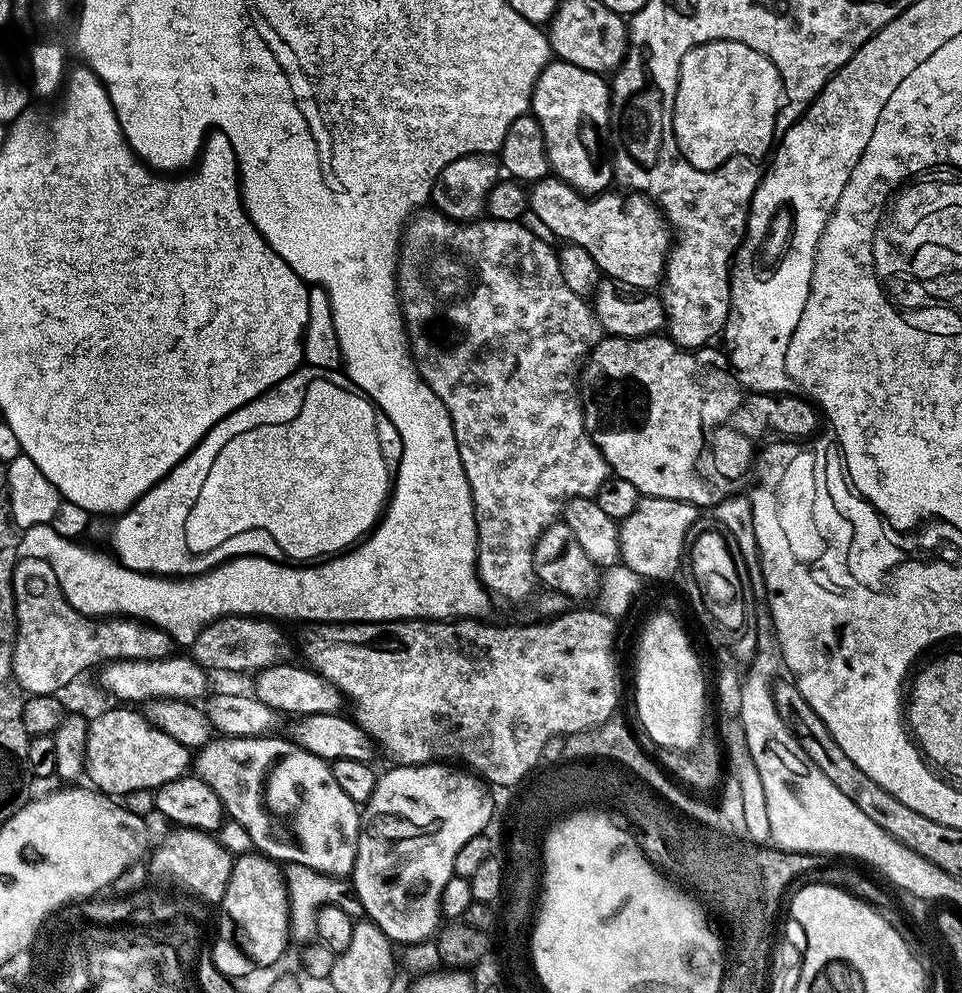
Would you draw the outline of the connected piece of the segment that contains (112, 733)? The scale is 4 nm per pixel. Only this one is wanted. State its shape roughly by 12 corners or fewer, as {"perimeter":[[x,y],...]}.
{"perimeter":[[132,706],[88,722],[91,787],[123,798],[190,768],[190,749]]}

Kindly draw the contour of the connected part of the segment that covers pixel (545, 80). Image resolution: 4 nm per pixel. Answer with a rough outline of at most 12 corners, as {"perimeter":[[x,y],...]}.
{"perimeter":[[549,62],[532,91],[551,171],[609,191],[609,81]]}

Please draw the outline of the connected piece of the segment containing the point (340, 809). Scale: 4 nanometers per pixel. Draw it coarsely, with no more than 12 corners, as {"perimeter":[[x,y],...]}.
{"perimeter":[[217,735],[194,775],[269,860],[347,877],[361,809],[292,739]]}

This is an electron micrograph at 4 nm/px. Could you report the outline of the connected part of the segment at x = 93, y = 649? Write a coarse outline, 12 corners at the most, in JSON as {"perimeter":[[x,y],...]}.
{"perimeter":[[51,560],[14,566],[14,678],[55,696],[115,660],[162,659],[174,642],[66,602]]}

